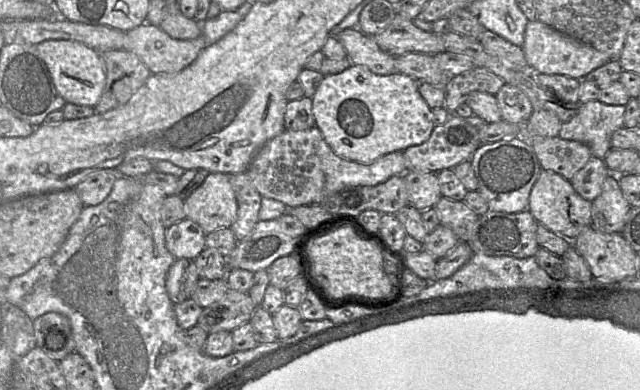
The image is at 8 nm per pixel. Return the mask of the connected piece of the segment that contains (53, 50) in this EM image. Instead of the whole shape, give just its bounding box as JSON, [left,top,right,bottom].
[36,40,106,107]

